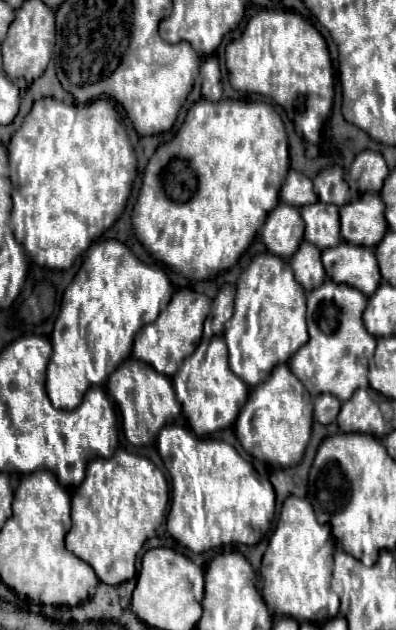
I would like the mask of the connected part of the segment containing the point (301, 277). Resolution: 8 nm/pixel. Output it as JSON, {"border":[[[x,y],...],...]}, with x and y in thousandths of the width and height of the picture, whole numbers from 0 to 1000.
{"border":[[[763,383],[758,395],[737,405],[732,424],[742,430],[747,446],[768,456],[768,462],[788,462],[818,449],[818,424],[808,414],[808,395],[788,386]]]}

